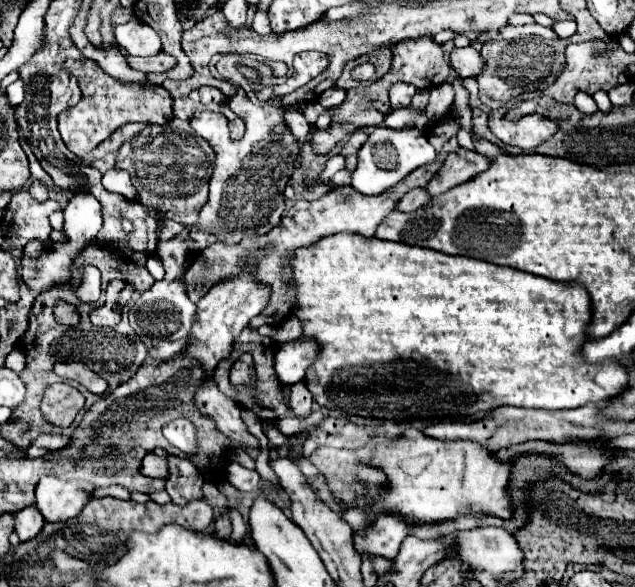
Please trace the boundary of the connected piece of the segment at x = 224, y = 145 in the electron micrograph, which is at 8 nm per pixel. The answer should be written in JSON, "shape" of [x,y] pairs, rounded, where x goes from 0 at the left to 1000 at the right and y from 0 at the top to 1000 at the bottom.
{"shape":[[[310,189],[302,198],[302,221],[328,239],[340,261],[340,290],[331,307],[328,348],[321,348],[312,382],[299,392],[299,402],[309,412],[309,419],[299,422],[302,433],[312,433],[337,412],[372,416],[397,395],[416,399],[438,382],[447,361],[444,327],[463,293],[463,276],[472,259],[469,235],[460,228],[457,215],[438,201],[438,215],[413,215],[413,239],[409,232],[400,235],[384,256],[384,242],[362,237],[359,210],[353,196],[332,189]]]}

